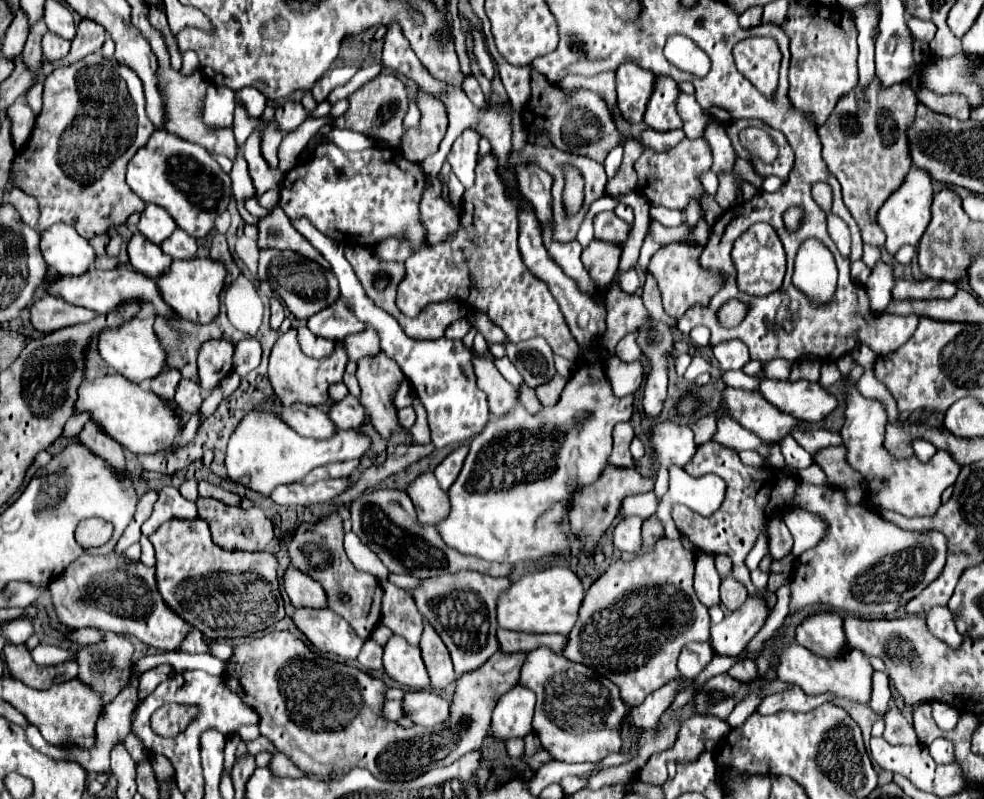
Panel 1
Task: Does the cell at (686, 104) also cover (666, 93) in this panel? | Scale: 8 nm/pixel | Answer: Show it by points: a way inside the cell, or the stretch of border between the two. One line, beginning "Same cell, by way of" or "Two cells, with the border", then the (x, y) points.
Two cells, with the border (680, 92), (680, 95), (677, 97), (675, 105), (677, 113), (679, 114), (679, 117), (681, 117), (684, 123), (684, 127), (682, 128), (682, 130)

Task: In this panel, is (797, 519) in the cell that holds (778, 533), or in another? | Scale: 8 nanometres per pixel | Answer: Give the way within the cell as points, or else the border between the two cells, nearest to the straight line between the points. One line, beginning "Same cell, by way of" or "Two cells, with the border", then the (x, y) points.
Two cells, with the border (784, 514), (783, 519), (785, 525), (789, 528), (789, 531), (793, 536), (794, 545), (792, 548), (792, 554)

